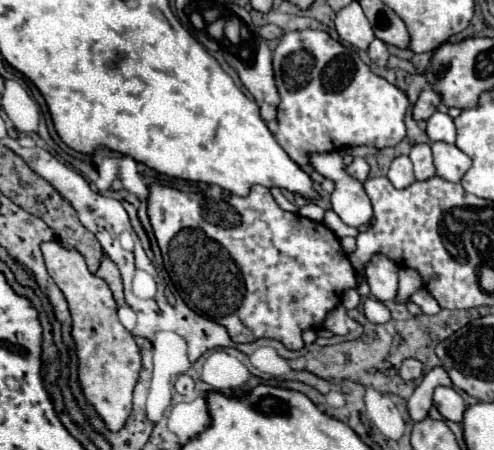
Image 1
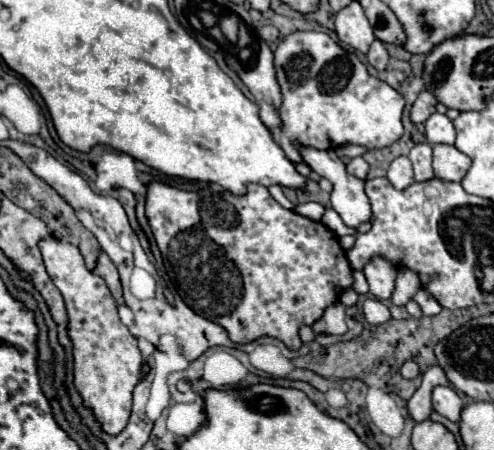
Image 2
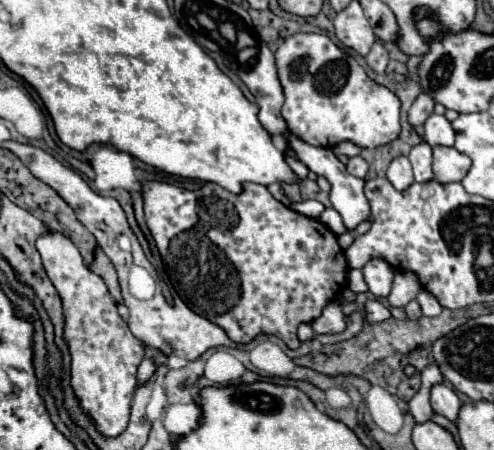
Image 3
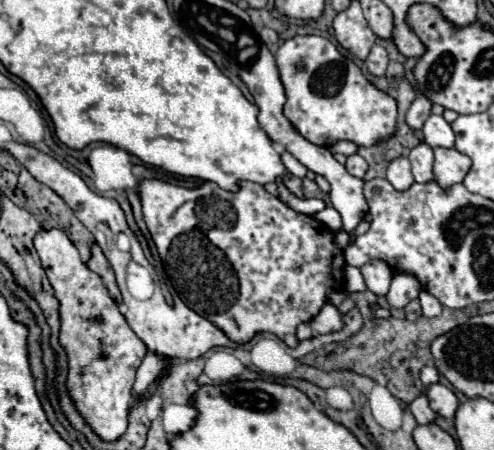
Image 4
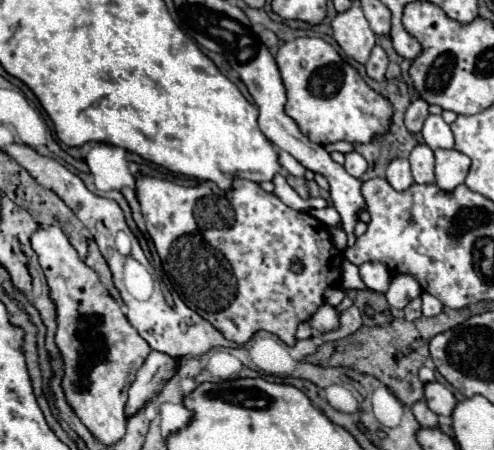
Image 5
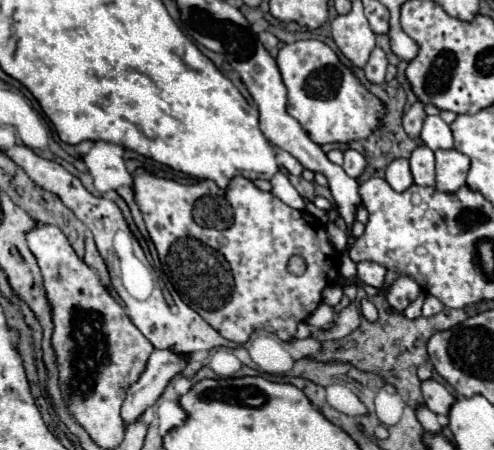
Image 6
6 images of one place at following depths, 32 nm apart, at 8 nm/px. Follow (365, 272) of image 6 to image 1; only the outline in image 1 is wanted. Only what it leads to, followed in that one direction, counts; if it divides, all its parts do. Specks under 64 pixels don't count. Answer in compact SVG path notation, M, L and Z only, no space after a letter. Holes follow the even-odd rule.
M372 256L366 266L366 278L372 294L380 302L392 302L398 296L398 266L388 256Z

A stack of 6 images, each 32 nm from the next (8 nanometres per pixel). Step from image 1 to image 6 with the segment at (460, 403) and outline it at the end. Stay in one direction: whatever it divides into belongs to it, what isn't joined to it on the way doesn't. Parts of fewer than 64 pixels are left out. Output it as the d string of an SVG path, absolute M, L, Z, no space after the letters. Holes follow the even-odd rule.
M426 380L426 382L422 382L422 394L424 394L424 404L434 414L448 416L452 404L454 404L454 396L448 392L446 386L442 386L436 380Z

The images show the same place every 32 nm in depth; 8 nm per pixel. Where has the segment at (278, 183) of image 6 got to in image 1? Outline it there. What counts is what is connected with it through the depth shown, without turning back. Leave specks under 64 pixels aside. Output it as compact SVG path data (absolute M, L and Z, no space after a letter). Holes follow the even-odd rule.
M306 204L304 208L300 208L300 214L304 216L304 218L310 218L310 220L314 220L314 222L322 222L324 220L324 210L318 206L318 204Z

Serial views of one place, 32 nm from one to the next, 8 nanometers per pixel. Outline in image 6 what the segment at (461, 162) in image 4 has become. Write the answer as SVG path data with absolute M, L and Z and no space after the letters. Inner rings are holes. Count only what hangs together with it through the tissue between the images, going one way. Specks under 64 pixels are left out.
M436 150L436 188L440 192L456 192L466 184L470 160L458 150Z

